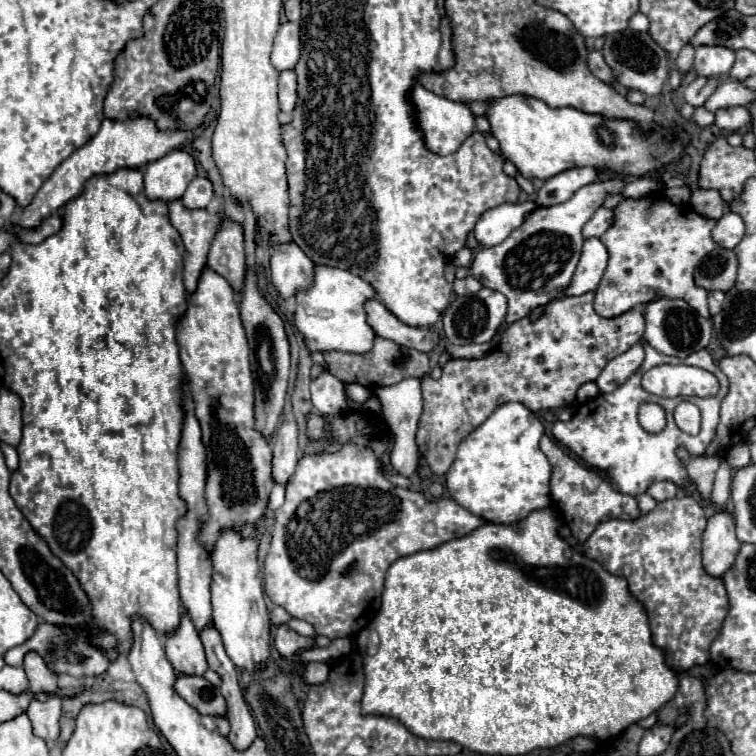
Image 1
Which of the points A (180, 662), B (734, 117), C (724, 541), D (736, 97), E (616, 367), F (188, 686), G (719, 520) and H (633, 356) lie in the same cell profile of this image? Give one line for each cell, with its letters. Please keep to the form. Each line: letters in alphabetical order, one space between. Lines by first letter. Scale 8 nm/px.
A
B
C G
D
E H
F

